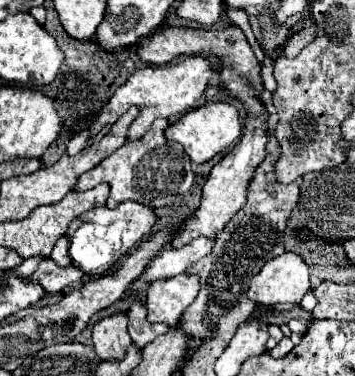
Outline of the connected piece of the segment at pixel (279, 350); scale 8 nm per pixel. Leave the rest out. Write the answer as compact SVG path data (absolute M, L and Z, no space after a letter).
M283 337L271 351L269 351L269 355L273 357L273 359L281 359L281 357L285 357L289 351L293 349L293 343L291 343L291 339L289 337Z

